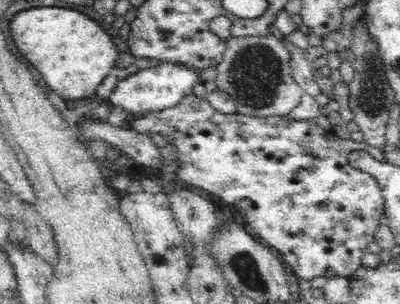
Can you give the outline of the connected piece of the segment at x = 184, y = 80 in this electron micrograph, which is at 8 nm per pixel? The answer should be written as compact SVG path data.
M161 62L157 68L132 70L130 75L116 86L116 90L110 94L108 101L113 108L122 108L129 117L166 110L166 108L178 105L186 96L193 94L194 84L200 82L200 71L166 62Z

